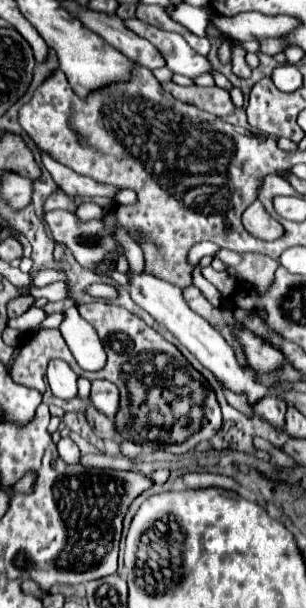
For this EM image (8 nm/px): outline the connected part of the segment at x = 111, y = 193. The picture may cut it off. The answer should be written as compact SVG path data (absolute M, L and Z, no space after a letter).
M42 152L42 166L52 174L58 188L62 188L70 196L106 196L106 198L114 198L120 190L116 186L94 182L92 178L80 176L74 170L66 168L66 166L60 166L46 152Z

